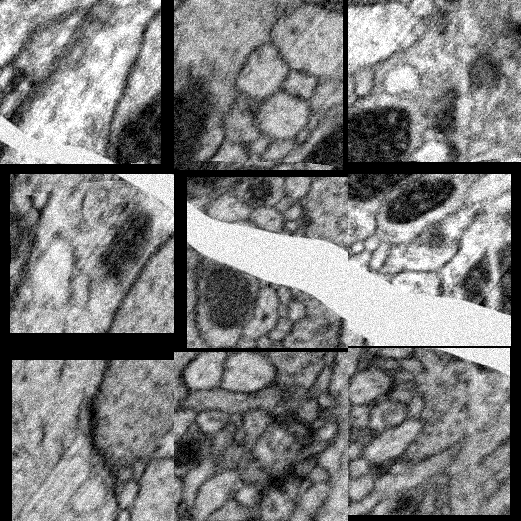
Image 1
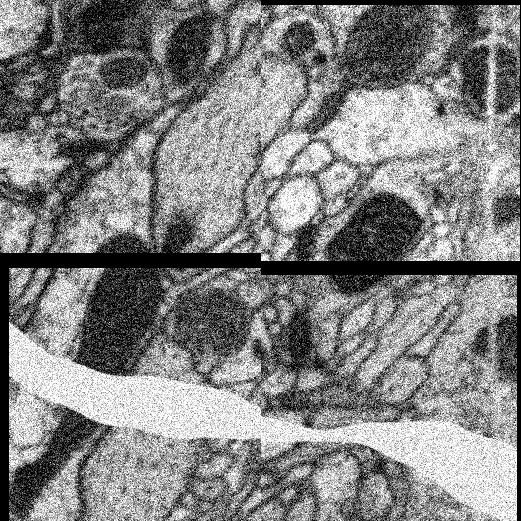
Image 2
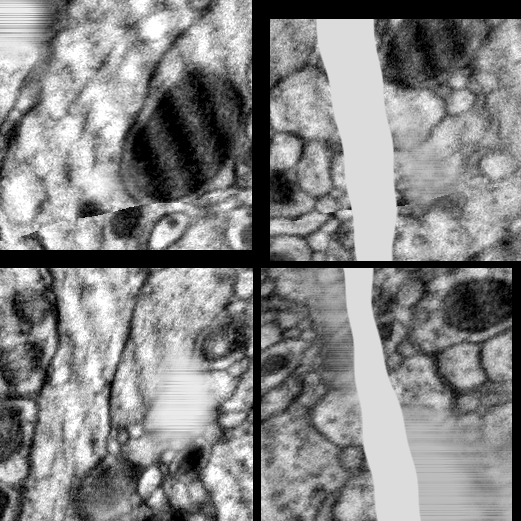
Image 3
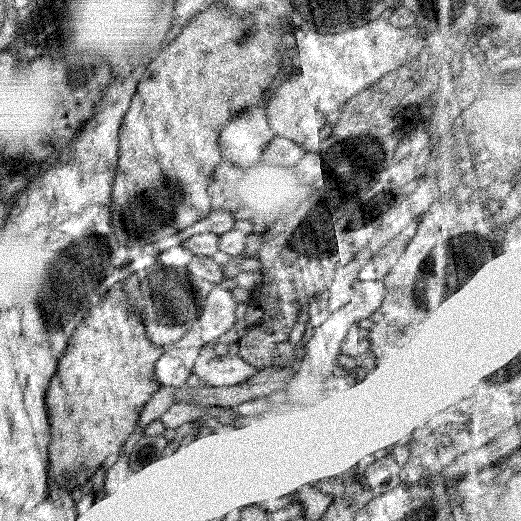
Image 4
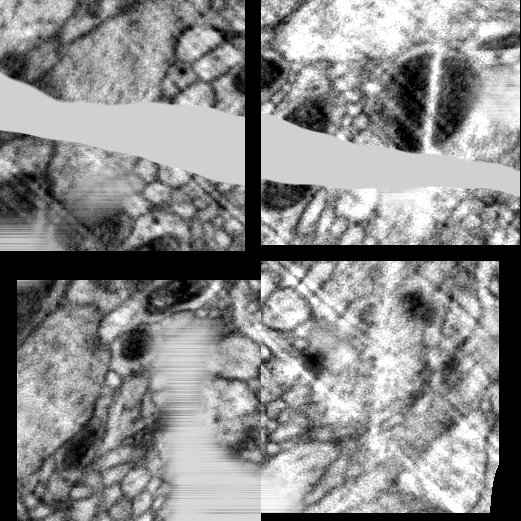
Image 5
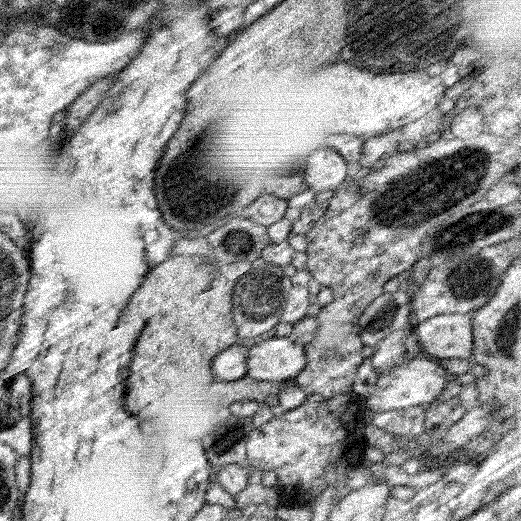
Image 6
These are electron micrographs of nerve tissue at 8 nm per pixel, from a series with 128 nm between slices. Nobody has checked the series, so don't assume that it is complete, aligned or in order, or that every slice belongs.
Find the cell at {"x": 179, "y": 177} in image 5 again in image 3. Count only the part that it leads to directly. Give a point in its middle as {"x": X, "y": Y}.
{"x": 314, "y": 171}

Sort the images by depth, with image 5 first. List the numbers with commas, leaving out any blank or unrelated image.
5, 2, 4, 1, 6, 3

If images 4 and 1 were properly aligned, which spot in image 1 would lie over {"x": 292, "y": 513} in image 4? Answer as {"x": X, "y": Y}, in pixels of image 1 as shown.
{"x": 292, "y": 457}

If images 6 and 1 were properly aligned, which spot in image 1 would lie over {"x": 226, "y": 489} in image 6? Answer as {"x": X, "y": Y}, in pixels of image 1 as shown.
{"x": 194, "y": 502}

